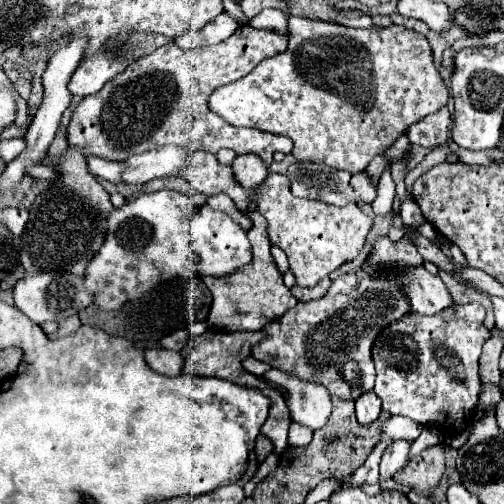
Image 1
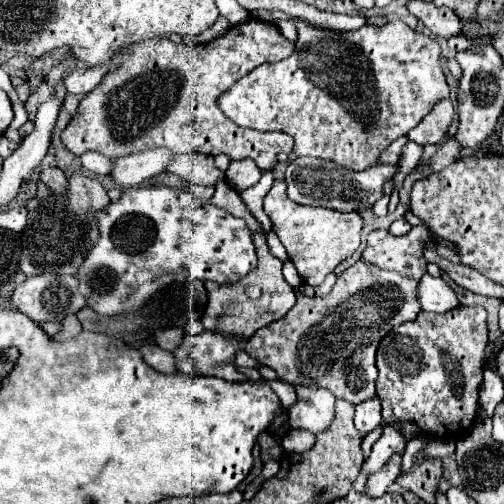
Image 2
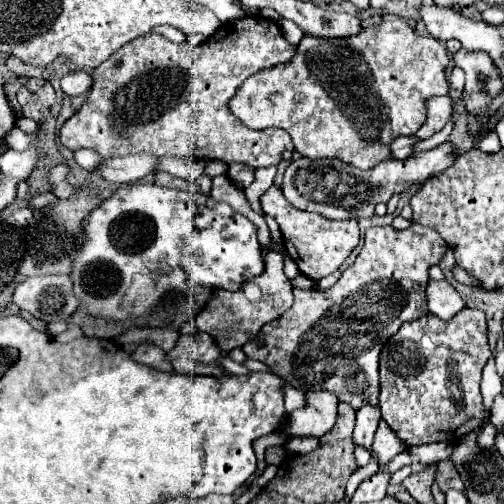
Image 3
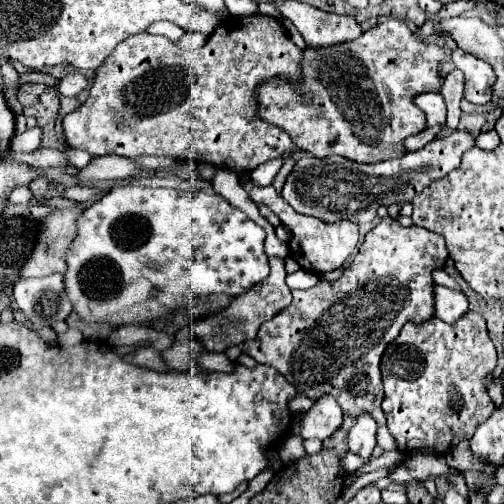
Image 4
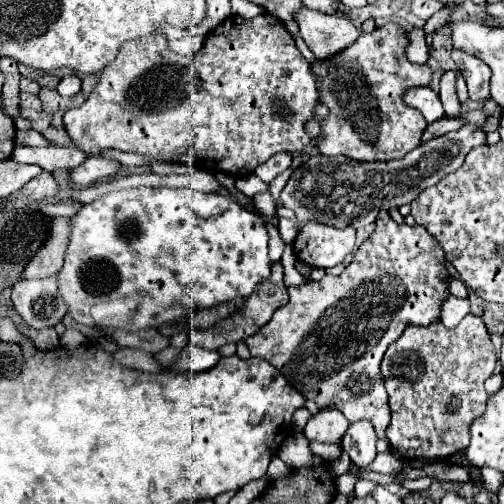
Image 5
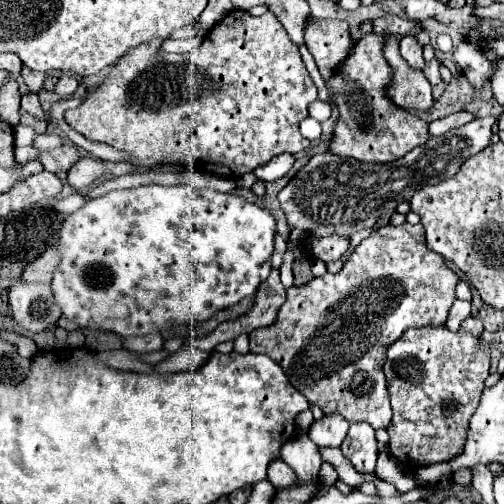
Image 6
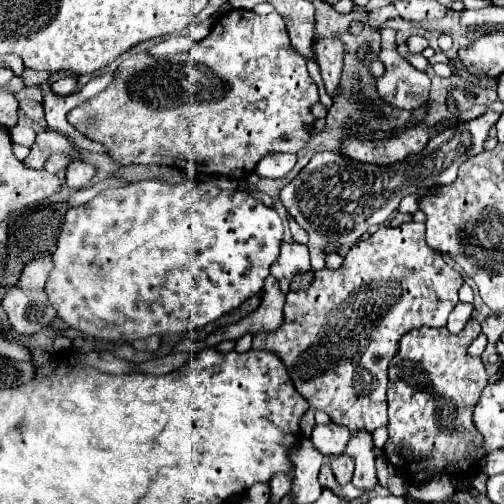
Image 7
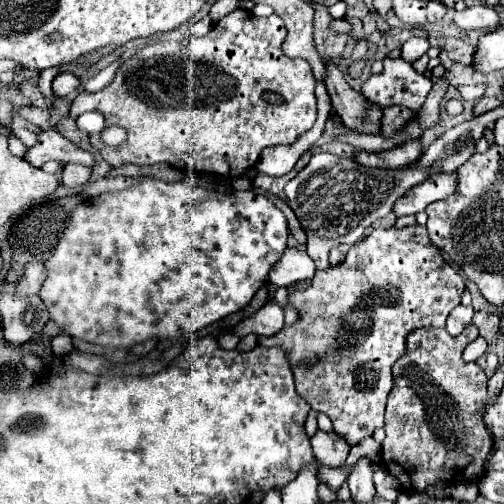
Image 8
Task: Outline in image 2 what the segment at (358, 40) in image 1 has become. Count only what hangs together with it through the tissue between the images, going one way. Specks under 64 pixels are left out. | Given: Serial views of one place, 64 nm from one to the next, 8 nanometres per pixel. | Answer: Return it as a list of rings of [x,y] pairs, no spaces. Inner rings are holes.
[[[271,11],[272,20],[292,20],[298,38],[290,58],[274,64],[262,64],[248,76],[240,78],[218,98],[218,108],[238,126],[286,132],[294,138],[296,156],[314,156],[330,160],[348,170],[364,170],[376,164],[378,156],[400,136],[408,134],[436,102],[448,98],[450,90],[440,68],[440,46],[426,34],[408,28],[402,20],[388,22],[382,28],[362,26],[360,30],[334,32],[316,28],[286,12]]]

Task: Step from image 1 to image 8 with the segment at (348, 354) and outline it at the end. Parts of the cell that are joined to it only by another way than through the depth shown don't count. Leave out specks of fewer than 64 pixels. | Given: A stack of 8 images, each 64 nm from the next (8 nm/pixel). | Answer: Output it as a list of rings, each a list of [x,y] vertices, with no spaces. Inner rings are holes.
[[[424,226],[376,228],[362,242],[354,244],[346,260],[334,268],[316,270],[312,284],[302,292],[288,296],[288,306],[296,310],[298,320],[284,326],[274,336],[258,336],[260,346],[278,346],[286,352],[294,372],[296,392],[312,410],[330,416],[334,430],[348,440],[350,446],[384,426],[386,396],[392,390],[392,364],[406,350],[408,332],[420,326],[444,328],[454,306],[460,304],[464,292],[462,276],[444,262],[440,250],[430,244]]]

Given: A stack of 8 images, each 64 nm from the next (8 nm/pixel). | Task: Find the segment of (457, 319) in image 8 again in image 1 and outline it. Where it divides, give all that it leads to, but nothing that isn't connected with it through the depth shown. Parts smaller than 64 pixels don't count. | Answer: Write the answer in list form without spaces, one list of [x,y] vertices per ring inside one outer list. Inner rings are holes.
[[[394,266],[386,276],[398,286],[410,304],[410,312],[420,316],[432,316],[448,306],[452,298],[440,276],[426,272],[422,266]]]

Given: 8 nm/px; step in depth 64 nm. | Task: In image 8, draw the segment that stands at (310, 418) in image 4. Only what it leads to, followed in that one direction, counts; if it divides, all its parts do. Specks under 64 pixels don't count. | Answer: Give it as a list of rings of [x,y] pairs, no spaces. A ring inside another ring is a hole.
[[[318,430],[310,438],[310,444],[312,444],[314,456],[320,458],[320,462],[324,466],[330,466],[330,468],[342,466],[348,452],[350,452],[350,444],[344,440],[344,436],[338,436],[336,432]]]

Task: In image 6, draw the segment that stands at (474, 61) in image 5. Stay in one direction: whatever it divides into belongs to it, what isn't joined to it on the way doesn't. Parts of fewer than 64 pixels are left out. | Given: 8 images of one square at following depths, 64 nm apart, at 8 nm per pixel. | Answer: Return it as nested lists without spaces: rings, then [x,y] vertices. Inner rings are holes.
[[[464,42],[454,48],[452,58],[460,66],[460,70],[464,72],[474,90],[482,90],[488,84],[492,76],[492,66],[486,60],[486,56],[478,50],[478,46]]]

